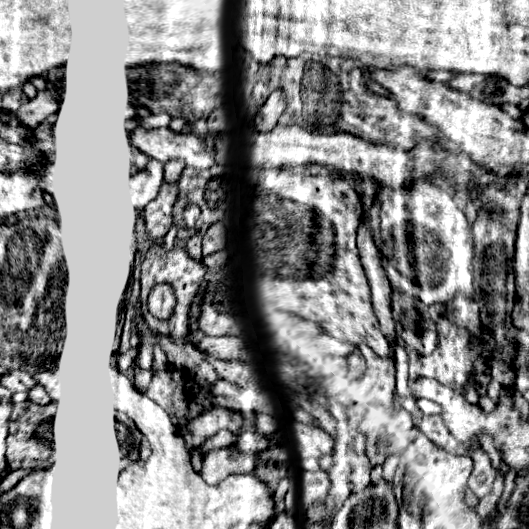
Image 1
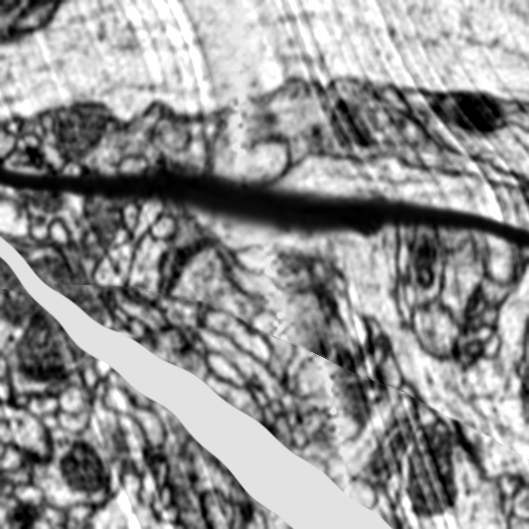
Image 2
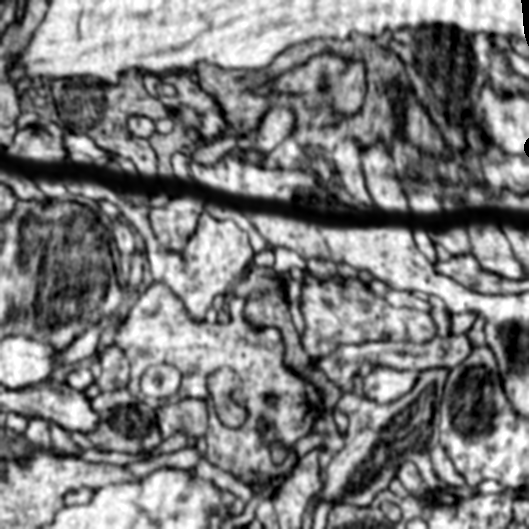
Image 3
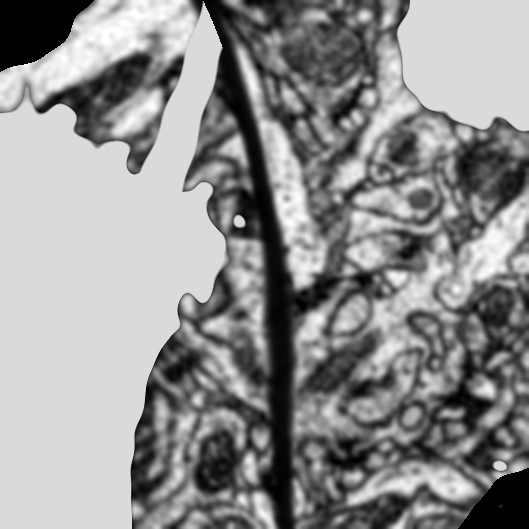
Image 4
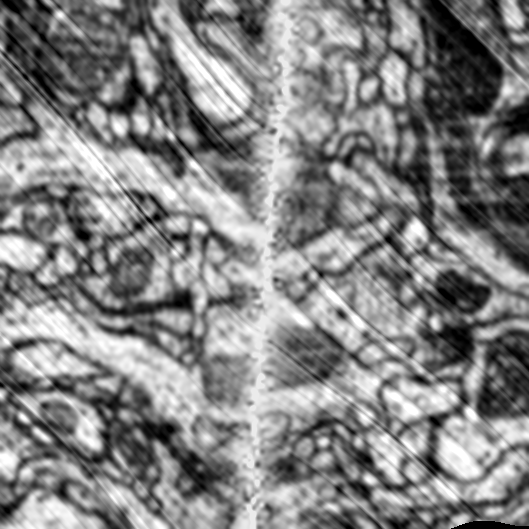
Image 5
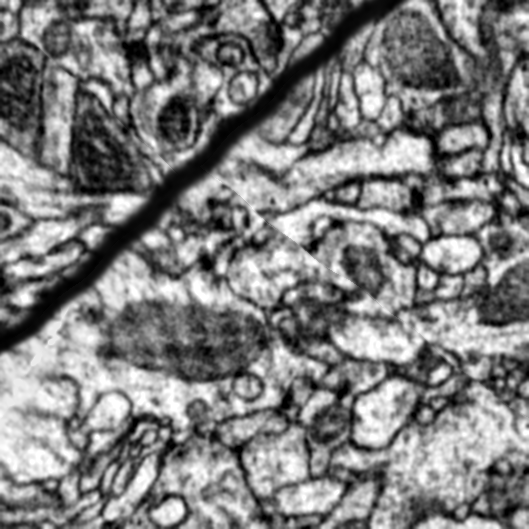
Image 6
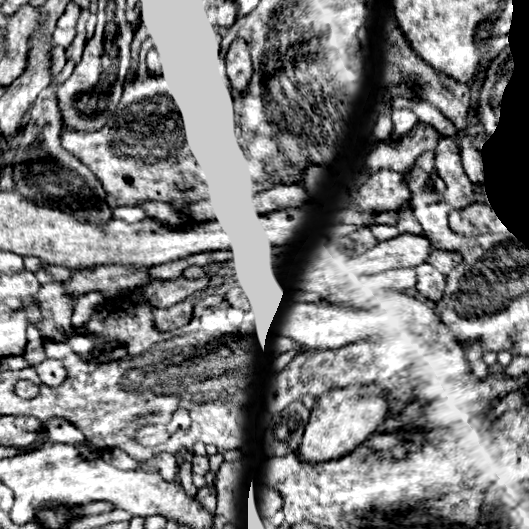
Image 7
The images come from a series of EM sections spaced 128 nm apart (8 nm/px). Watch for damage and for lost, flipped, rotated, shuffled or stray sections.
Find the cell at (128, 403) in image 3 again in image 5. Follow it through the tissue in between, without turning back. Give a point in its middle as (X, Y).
(131, 452)

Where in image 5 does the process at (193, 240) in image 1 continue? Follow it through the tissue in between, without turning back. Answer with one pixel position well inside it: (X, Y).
(149, 209)

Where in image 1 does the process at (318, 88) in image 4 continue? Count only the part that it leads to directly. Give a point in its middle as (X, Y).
(177, 91)

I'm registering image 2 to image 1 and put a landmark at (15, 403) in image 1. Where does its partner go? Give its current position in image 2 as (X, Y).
(32, 420)

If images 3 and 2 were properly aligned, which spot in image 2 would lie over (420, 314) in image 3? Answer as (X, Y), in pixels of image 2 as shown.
(367, 353)

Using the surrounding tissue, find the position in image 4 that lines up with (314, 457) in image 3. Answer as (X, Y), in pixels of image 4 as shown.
(394, 459)

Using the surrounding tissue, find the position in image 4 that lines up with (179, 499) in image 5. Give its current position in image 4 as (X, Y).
(487, 377)

